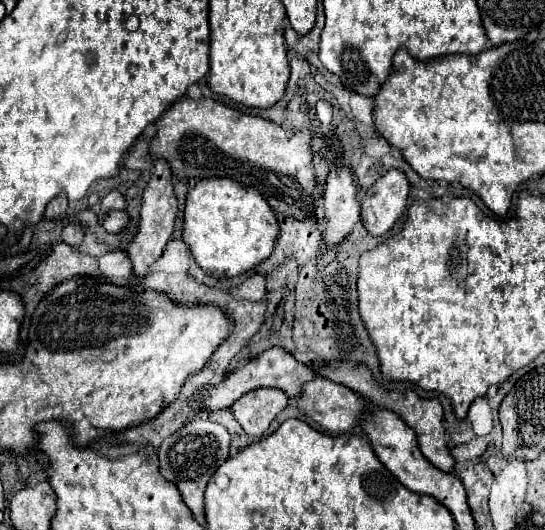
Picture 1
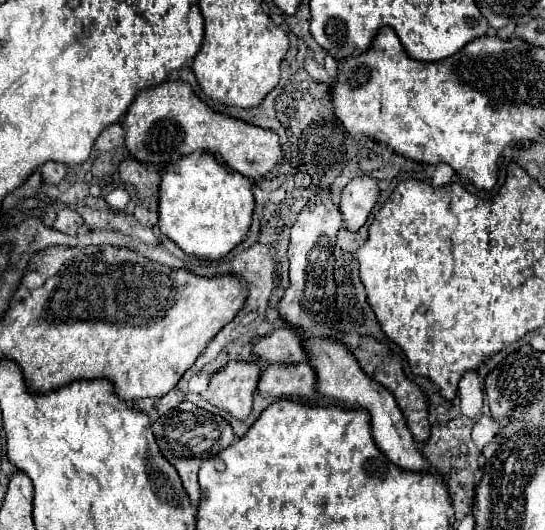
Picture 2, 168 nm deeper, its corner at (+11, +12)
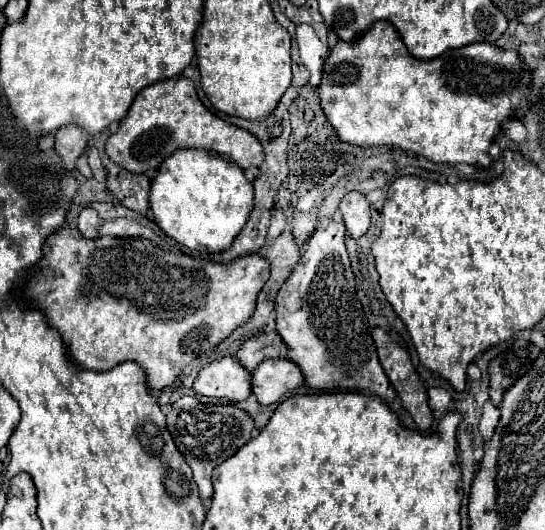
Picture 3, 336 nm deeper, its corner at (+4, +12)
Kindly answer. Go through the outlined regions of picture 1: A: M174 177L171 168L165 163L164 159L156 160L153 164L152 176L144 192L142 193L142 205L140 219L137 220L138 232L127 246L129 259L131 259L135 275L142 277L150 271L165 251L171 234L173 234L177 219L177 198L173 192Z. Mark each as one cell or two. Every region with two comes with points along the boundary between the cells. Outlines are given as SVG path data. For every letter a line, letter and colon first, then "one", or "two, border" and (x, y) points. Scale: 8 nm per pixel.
A: one

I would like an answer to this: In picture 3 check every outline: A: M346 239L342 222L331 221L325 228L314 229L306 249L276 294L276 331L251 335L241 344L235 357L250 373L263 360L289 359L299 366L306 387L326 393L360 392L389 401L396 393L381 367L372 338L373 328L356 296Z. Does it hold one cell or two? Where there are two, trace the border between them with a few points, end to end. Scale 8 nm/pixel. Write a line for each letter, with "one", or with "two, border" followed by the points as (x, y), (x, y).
A: two, border (276, 331), (286, 346), (287, 358)

